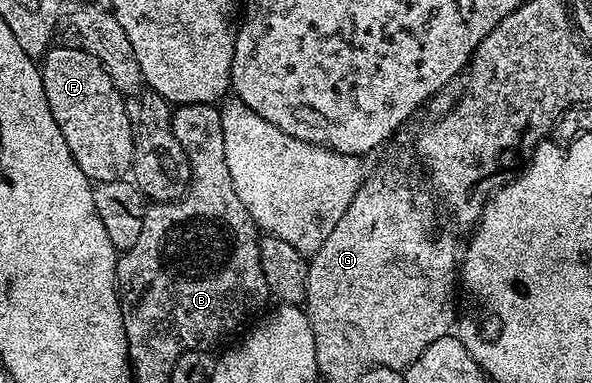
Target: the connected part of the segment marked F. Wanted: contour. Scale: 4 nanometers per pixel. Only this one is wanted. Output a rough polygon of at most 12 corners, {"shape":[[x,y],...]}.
{"shape":[[53,44],[51,116],[94,184],[133,169],[125,98],[99,60]]}

